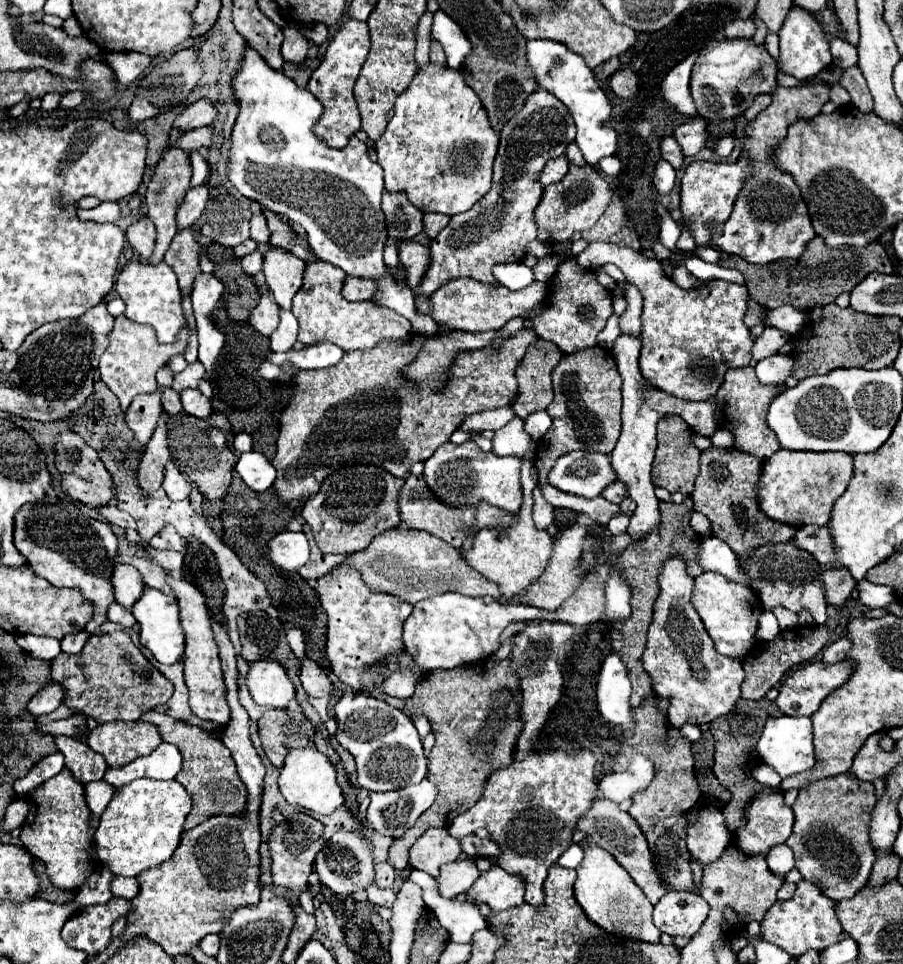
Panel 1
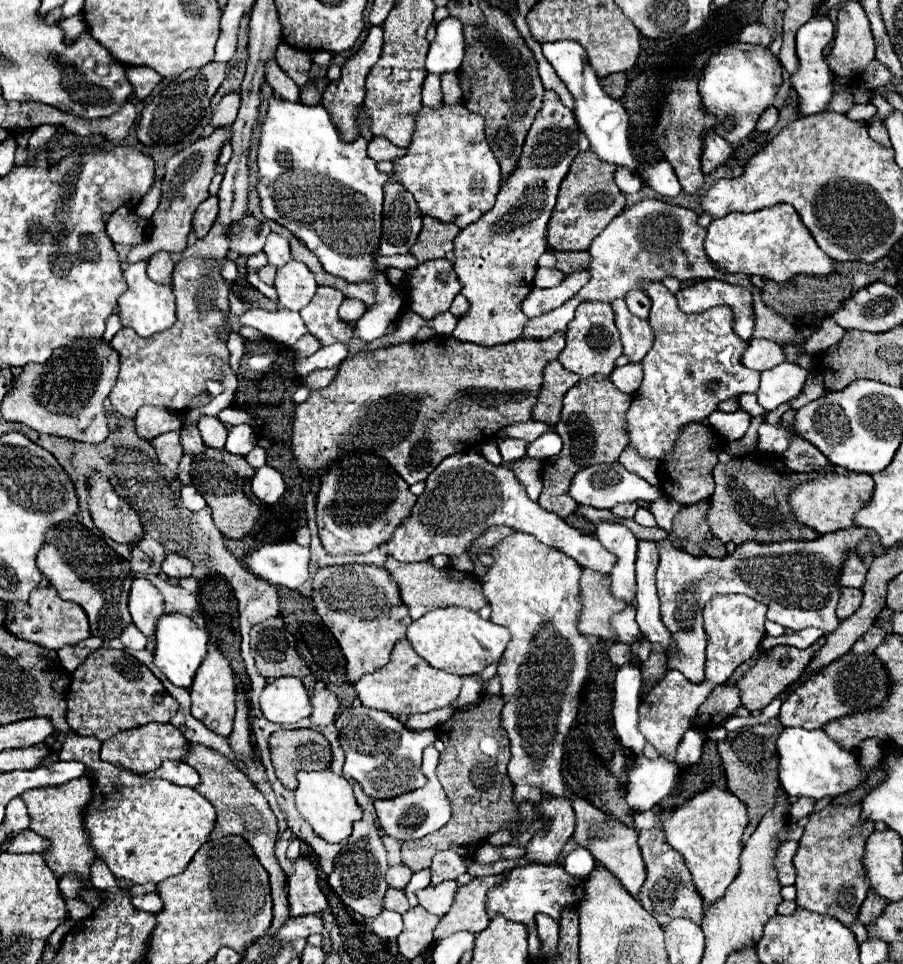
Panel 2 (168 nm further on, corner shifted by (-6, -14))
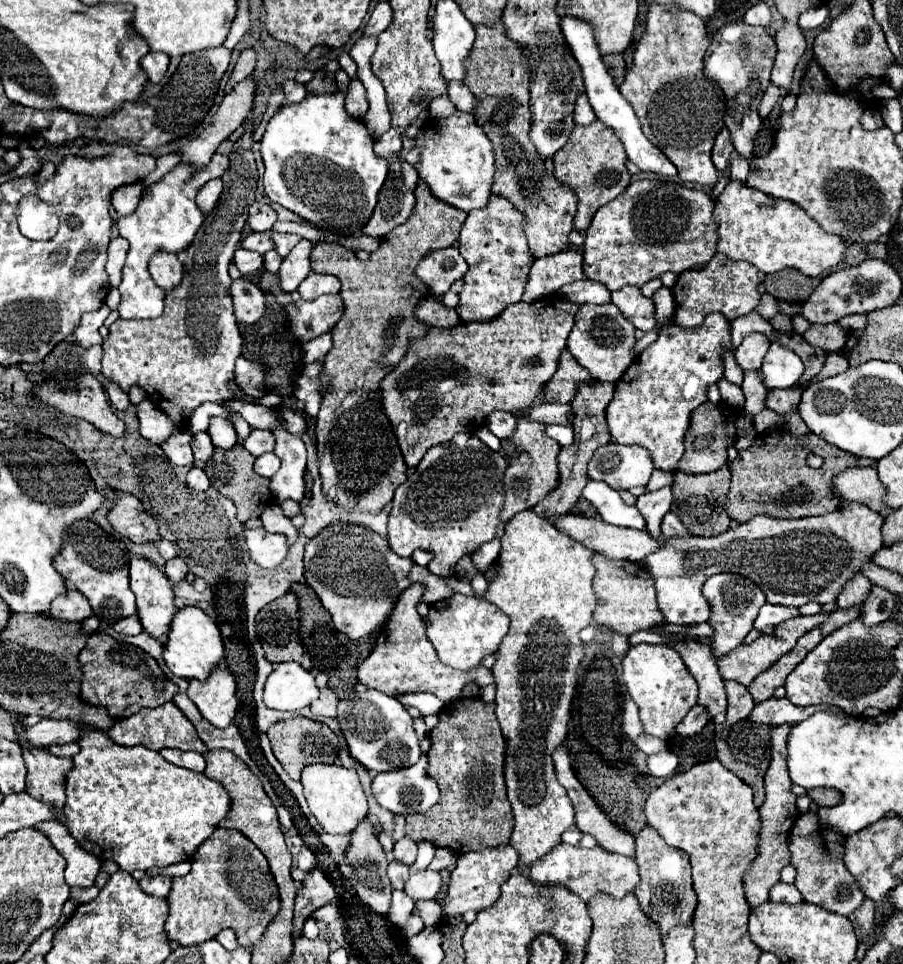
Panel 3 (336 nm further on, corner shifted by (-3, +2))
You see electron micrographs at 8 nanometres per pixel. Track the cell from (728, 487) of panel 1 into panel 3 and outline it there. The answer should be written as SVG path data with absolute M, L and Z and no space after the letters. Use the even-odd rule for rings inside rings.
M777 428L773 432L759 434L759 436L755 436L755 440L749 448L739 450L739 460L729 460L727 462L727 466L731 470L731 488L729 488L729 494L727 494L725 510L731 516L731 520L737 520L739 524L747 522L747 520L751 520L753 516L759 516L759 514L771 516L771 518L807 518L807 516L829 514L829 512L839 508L839 500L833 498L833 494L831 494L831 478L835 474L839 474L841 470L845 470L849 466L855 466L855 464L857 464L855 456L827 444L825 440L821 440L815 434L811 434L803 442L793 440L787 428ZM809 452L823 456L825 464L817 470L809 468L807 466L807 454Z

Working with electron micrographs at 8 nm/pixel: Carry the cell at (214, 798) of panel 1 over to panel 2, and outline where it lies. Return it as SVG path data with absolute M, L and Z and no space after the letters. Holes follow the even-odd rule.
M192 744L184 762L190 764L200 774L202 782L196 786L196 790L202 796L206 796L218 812L218 822L216 822L214 832L210 834L210 840L218 840L218 838L232 836L232 834L246 838L248 844L252 846L254 854L258 856L260 864L270 874L270 888L272 888L272 900L274 900L274 920L272 920L272 926L270 926L268 932L274 932L274 928L280 928L290 918L290 904L288 904L288 892L286 892L286 874L284 874L284 870L280 868L280 864L274 856L274 844L278 840L278 824L276 824L274 812L266 804L266 798L250 782L250 778L242 770L238 770L234 766L234 762L230 762L226 756L218 754L216 750L210 750L210 748L200 746L200 744Z

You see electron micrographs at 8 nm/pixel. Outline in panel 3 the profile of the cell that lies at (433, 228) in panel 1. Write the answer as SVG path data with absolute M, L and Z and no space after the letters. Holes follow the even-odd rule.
M419 180L415 190L415 210L411 218L389 232L385 238L381 238L381 244L375 252L371 252L369 260L359 260L353 250L337 244L337 242L317 242L311 252L311 268L319 274L331 274L337 276L341 282L341 296L345 300L345 314L331 330L333 334L333 346L329 354L323 360L323 370L319 378L327 380L325 390L321 392L321 408L317 414L317 456L319 456L319 474L323 482L323 494L329 502L335 502L337 506L357 508L363 512L377 514L381 512L391 500L393 492L399 484L407 480L407 466L403 462L401 450L397 446L391 422L387 416L383 416L381 404L379 404L379 384L391 372L391 368L397 366L397 362L405 356L409 340L419 338L427 332L427 324L415 320L413 308L415 304L429 294L429 290L423 286L421 280L415 276L415 266L419 260L437 248L449 248L459 238L459 230L467 218L463 210L457 210L441 200L437 200L427 184Z

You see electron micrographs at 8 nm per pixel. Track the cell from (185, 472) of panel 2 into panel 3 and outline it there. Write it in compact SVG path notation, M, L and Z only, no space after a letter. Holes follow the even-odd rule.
M245 122L243 128L245 132L229 154L229 168L221 176L225 192L217 206L205 216L195 240L185 250L185 272L181 282L167 292L163 316L153 320L117 318L109 328L109 336L103 340L103 376L117 382L123 392L139 384L175 424L183 424L183 432L161 444L165 456L177 466L193 464L189 430L189 414L193 408L207 400L221 402L243 396L231 394L225 386L225 380L233 380L235 358L241 356L241 334L233 318L233 300L229 294L233 282L229 264L233 252L239 248L247 208L255 202L257 190L257 168L251 150L255 124Z

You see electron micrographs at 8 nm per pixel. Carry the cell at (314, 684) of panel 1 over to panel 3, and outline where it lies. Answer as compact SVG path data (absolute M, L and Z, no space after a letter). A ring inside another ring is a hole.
M323 688L321 696L311 704L311 712L319 718L335 718L335 710L337 710L337 694L331 688Z

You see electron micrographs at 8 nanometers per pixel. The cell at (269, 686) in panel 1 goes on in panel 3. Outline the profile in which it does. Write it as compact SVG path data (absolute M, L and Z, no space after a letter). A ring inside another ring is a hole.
M295 662L275 664L265 684L265 706L275 710L299 710L319 698L311 672Z

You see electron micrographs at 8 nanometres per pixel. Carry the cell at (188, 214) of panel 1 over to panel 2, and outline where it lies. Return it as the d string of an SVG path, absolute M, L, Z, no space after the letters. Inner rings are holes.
M210 196L208 200L204 200L196 212L194 212L194 220L192 220L192 228L196 238L204 238L208 234L208 230L212 228L214 220L218 216L218 198Z

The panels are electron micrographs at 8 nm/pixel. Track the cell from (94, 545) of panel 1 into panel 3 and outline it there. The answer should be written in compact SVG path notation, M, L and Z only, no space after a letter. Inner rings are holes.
M79 520L65 530L61 544L59 554L53 558L53 566L89 600L93 616L103 624L115 624L137 612L135 596L129 588L129 550L125 542L107 534L93 520Z

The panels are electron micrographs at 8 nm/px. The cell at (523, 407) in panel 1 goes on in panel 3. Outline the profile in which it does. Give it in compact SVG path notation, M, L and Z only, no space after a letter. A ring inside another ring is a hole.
M565 350L559 358L557 372L543 388L543 402L571 402L575 388L585 380L591 382L591 374L583 366L577 366L577 360Z

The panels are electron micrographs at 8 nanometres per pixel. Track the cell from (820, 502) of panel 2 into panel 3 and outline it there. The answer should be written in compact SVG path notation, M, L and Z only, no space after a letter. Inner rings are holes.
M847 468L833 478L831 492L839 496L841 502L865 504L875 512L883 510L885 488L877 476L875 468Z

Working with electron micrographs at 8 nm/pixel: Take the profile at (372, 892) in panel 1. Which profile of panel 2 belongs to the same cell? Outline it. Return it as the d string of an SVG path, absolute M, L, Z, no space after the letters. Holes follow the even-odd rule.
M388 888L386 898L384 898L384 908L386 908L386 910L396 910L396 912L404 914L404 912L410 908L408 898L406 898L404 890L398 890L398 888Z

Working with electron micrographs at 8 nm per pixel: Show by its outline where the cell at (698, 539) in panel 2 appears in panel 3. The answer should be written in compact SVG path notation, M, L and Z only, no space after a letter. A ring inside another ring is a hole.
M727 466L703 476L687 476L685 472L675 472L671 510L679 516L685 528L693 532L693 536L717 536L729 528L731 518L723 510L723 502L729 490L729 480L731 480L731 472Z

